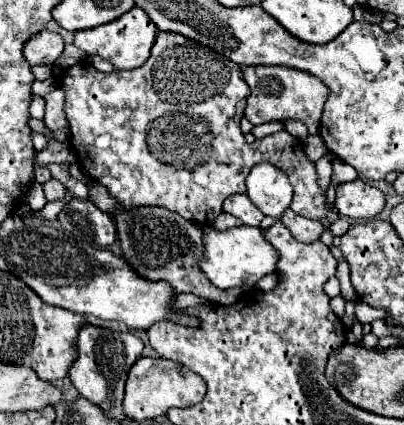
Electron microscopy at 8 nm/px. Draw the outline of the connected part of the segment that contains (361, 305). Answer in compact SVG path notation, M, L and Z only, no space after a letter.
M357 301L355 315L360 323L365 324L371 323L376 319L385 319L388 316L388 313L383 309L376 309L362 301Z

